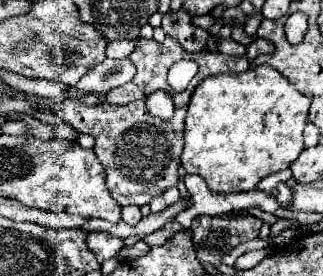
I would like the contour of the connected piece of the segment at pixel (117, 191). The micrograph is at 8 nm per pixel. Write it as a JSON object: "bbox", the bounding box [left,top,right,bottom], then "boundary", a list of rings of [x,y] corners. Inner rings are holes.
{"bbox":[54,53,250,207],"boundary":[[[198,53],[192,55],[192,61],[198,63],[198,75],[192,79],[190,87],[182,93],[174,91],[174,117],[170,121],[156,119],[148,115],[144,101],[134,101],[128,105],[112,105],[112,103],[100,103],[94,107],[86,107],[80,101],[66,99],[58,107],[54,107],[54,113],[60,119],[66,119],[78,133],[90,133],[96,139],[94,153],[98,155],[100,163],[104,165],[106,171],[106,187],[110,195],[118,201],[118,205],[136,205],[142,207],[150,203],[152,197],[162,195],[168,187],[178,183],[178,167],[180,167],[180,153],[182,153],[182,131],[184,131],[184,117],[188,109],[188,101],[196,85],[210,77],[210,75],[220,75],[220,73],[230,73],[238,75],[244,73],[250,63],[246,57],[228,57],[220,53]]]}

